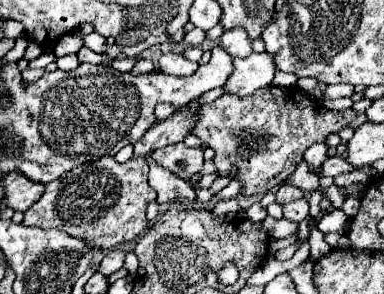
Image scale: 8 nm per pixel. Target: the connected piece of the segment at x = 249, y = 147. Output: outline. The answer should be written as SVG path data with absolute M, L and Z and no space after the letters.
M266 86L252 96L240 98L224 94L212 104L204 104L192 134L216 152L214 164L220 176L226 176L236 168L236 180L242 182L244 194L266 194L296 170L308 146L326 142L328 134L336 134L344 126L356 130L364 122L366 114L356 114L352 108L344 112L326 110L298 86Z

